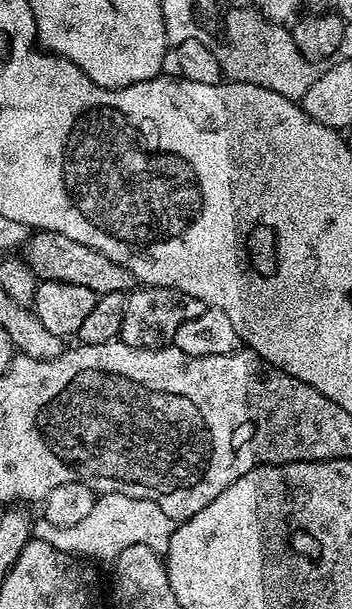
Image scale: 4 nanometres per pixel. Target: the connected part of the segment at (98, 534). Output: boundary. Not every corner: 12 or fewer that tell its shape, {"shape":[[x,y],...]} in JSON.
{"shape":[[108,492],[35,540],[110,562],[128,546],[165,553],[175,527],[156,502]]}

